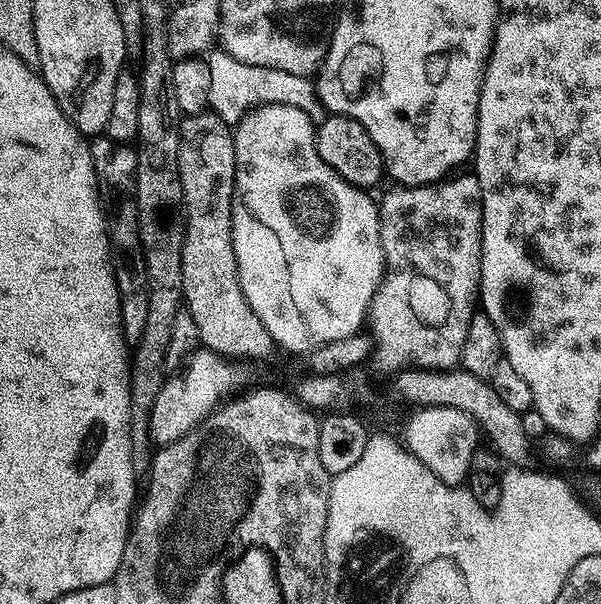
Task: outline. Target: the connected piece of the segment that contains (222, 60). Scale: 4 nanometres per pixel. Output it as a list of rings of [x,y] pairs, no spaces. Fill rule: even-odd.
[[[223,49],[213,50],[215,51],[206,58],[210,66],[208,105],[229,126],[238,124],[245,112],[260,104],[294,106],[306,113],[314,126],[323,124],[330,115],[317,96],[315,83],[309,77],[274,70],[272,67],[250,66],[248,63],[238,62]]]

